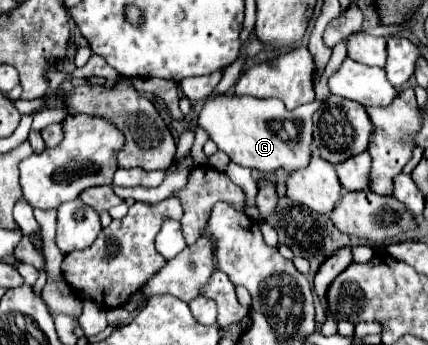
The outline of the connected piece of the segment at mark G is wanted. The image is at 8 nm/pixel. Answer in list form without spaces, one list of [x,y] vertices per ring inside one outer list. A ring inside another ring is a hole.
[[[210,94],[204,100],[202,112],[198,116],[198,126],[210,136],[212,142],[216,142],[218,150],[226,152],[230,160],[240,166],[248,166],[260,172],[274,172],[276,168],[294,172],[308,164],[312,142],[312,114],[320,106],[322,102],[314,100],[290,112],[276,98],[256,100],[252,96],[238,94]]]

